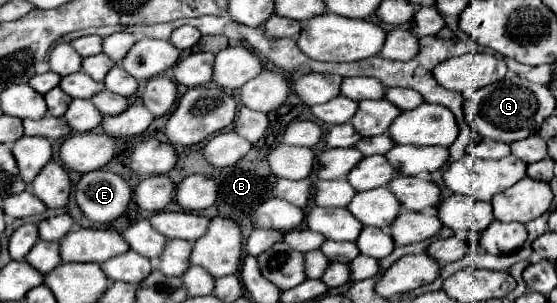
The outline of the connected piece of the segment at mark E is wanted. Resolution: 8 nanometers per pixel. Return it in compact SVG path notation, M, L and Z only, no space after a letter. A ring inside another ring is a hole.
M94 170L80 178L74 198L90 222L110 224L126 212L132 200L132 190L118 174Z

